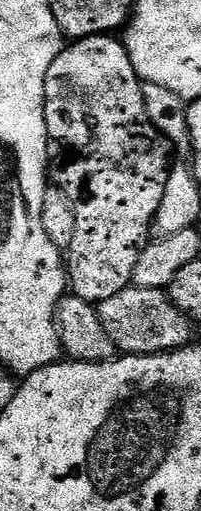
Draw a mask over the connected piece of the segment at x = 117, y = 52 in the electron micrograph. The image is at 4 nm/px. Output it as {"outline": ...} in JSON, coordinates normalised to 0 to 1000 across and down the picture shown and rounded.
{"outline":[[[468,68],[438,76],[378,76],[348,88],[318,90],[313,98],[244,127],[244,143],[224,143],[224,237],[234,239],[234,268],[259,282],[299,280],[333,294],[333,303],[294,311],[294,321],[264,327],[264,358],[299,374],[333,380],[333,389],[373,413],[383,425],[383,456],[363,464],[363,479],[343,487],[343,562],[388,585],[418,585],[428,593],[478,597],[517,593],[542,581],[602,573],[627,562],[657,560],[667,528],[682,526],[687,507],[706,503],[721,483],[756,466],[756,436],[766,421],[801,403],[801,389],[821,386],[831,346],[861,321],[861,288],[826,266],[751,241],[731,227],[721,194],[706,190],[706,160],[692,145],[672,139],[662,119],[642,112],[627,90],[592,84],[587,74],[552,68]]]}

